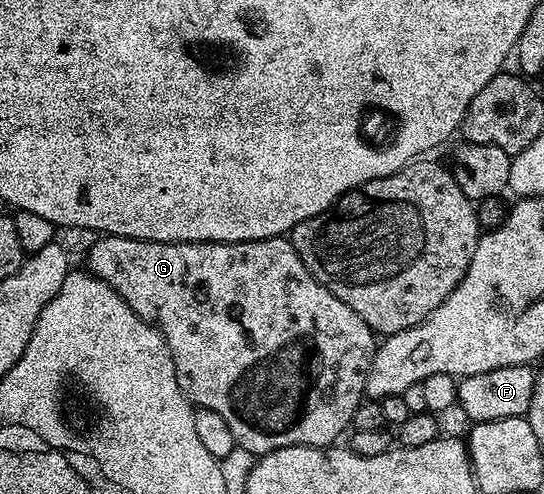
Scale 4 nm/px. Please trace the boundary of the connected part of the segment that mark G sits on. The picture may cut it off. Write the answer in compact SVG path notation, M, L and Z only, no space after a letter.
M101 235L94 239L97 240L89 247L89 274L111 285L111 289L115 289L119 297L123 297L123 301L131 305L139 318L160 331L167 349L171 351L171 361L175 361L175 377L179 381L179 389L190 403L219 413L219 417L227 421L227 429L231 429L238 447L249 450L256 457L284 447L328 447L336 444L340 440L337 438L350 430L355 409L366 398L365 382L379 343L363 317L359 317L359 313L355 313L351 305L339 301L335 293L328 291L309 272L288 238L256 239L246 243L156 243L118 235Z

